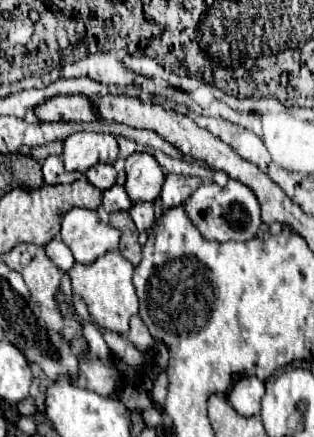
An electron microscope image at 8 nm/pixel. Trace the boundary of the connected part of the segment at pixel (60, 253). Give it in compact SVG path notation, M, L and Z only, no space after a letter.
M56 235L48 245L44 245L44 251L48 253L48 259L50 259L60 271L70 271L70 267L74 265L74 257L72 257L70 249L60 241L58 235Z

